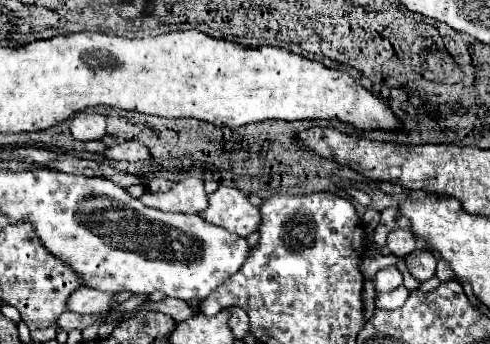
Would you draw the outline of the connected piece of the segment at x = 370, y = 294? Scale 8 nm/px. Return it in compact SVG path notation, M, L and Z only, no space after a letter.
M365 281L365 285L363 285L363 309L365 309L367 319L373 317L375 299L377 299L377 291L373 289L373 281Z

